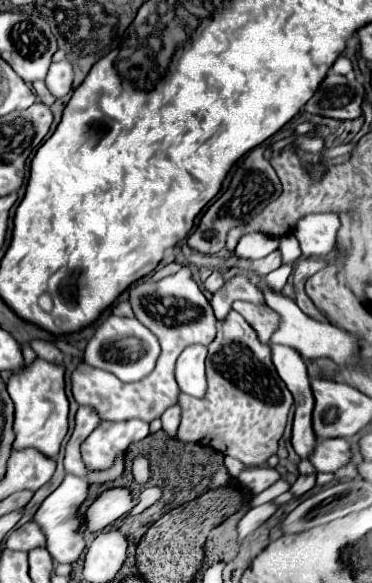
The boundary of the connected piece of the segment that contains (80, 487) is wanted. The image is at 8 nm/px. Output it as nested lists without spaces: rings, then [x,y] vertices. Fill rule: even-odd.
[[[66,474],[64,482],[42,502],[42,506],[38,508],[38,512],[34,516],[34,522],[40,524],[40,528],[44,530],[46,538],[48,538],[46,544],[56,562],[66,562],[66,564],[76,562],[86,546],[84,536],[78,532],[80,518],[76,514],[80,504],[86,500],[86,496],[88,496],[88,482],[84,482],[82,478],[78,478],[74,474]]]

